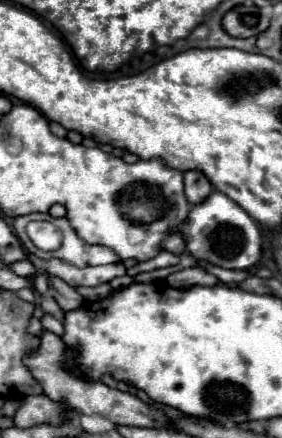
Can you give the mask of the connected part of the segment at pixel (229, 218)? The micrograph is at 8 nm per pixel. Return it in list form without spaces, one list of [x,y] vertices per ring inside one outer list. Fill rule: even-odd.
[[[212,192],[202,204],[192,206],[182,236],[186,240],[186,250],[196,260],[208,260],[220,268],[248,270],[262,258],[262,234],[258,224],[222,192]]]

